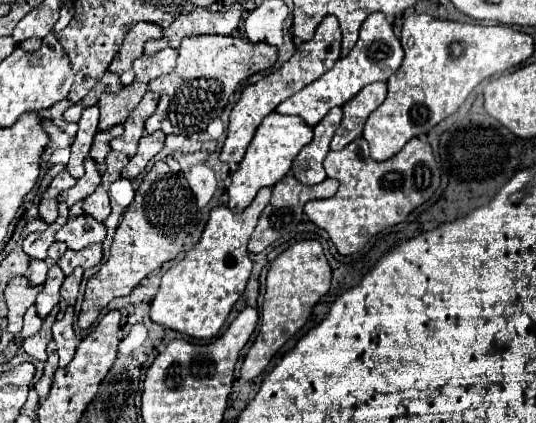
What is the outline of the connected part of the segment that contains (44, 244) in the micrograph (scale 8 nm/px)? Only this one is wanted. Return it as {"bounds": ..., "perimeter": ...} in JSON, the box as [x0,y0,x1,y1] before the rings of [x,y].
{"bounds":[22,201,68,259],"perimeter":[[[62,201],[62,203],[58,205],[58,219],[56,219],[52,225],[48,225],[48,229],[46,229],[44,233],[32,233],[32,235],[28,235],[28,237],[22,241],[22,247],[24,247],[26,255],[32,257],[32,259],[44,259],[48,247],[54,243],[56,231],[66,223],[66,219],[68,219],[68,207],[66,207],[66,203]]]}

